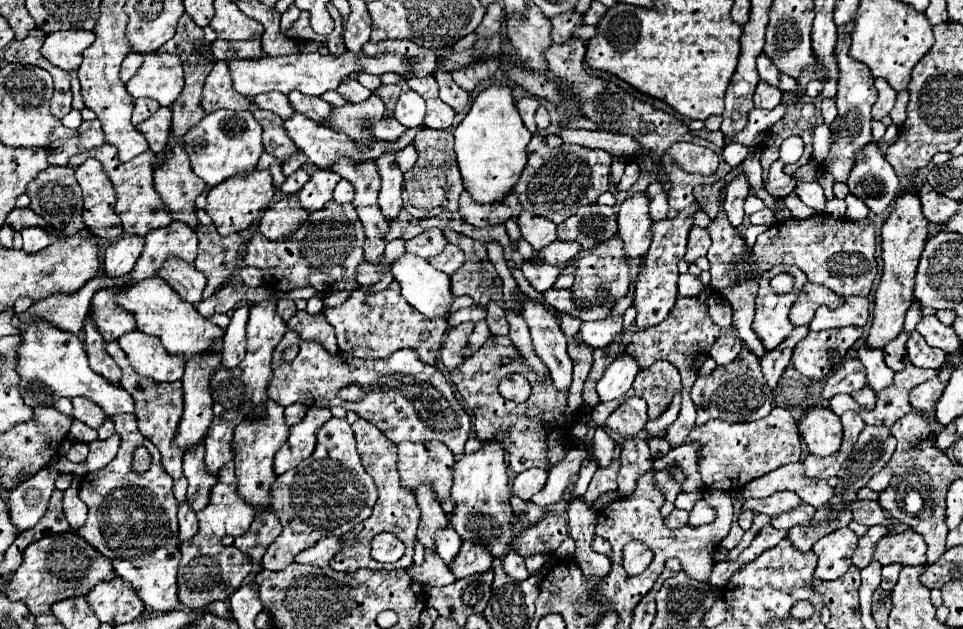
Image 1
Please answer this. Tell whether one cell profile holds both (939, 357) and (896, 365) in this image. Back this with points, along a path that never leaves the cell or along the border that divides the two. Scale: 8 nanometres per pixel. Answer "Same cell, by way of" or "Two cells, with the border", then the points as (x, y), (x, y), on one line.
Two cells, with the border (909, 362), (906, 344), (909, 340), (910, 334)

